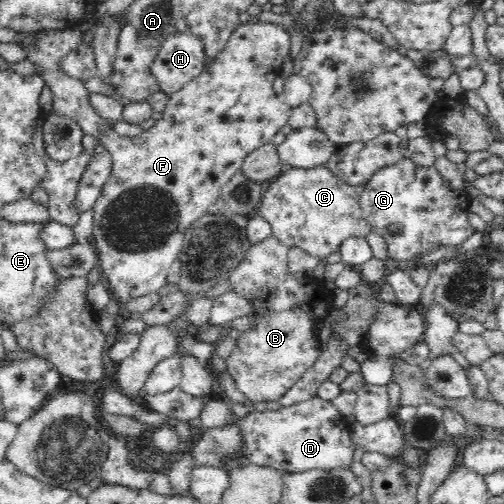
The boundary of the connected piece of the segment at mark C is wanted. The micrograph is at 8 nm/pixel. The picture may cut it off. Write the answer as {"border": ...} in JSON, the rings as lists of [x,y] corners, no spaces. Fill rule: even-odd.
{"border":[[[325,165],[308,169],[284,168],[274,180],[265,185],[262,200],[258,203],[258,208],[254,210],[253,215],[260,216],[270,223],[272,235],[276,236],[280,243],[289,248],[301,248],[314,258],[324,259],[340,251],[342,244],[348,238],[366,238],[372,232],[360,207],[360,195],[354,189],[354,185],[342,182]]]}

